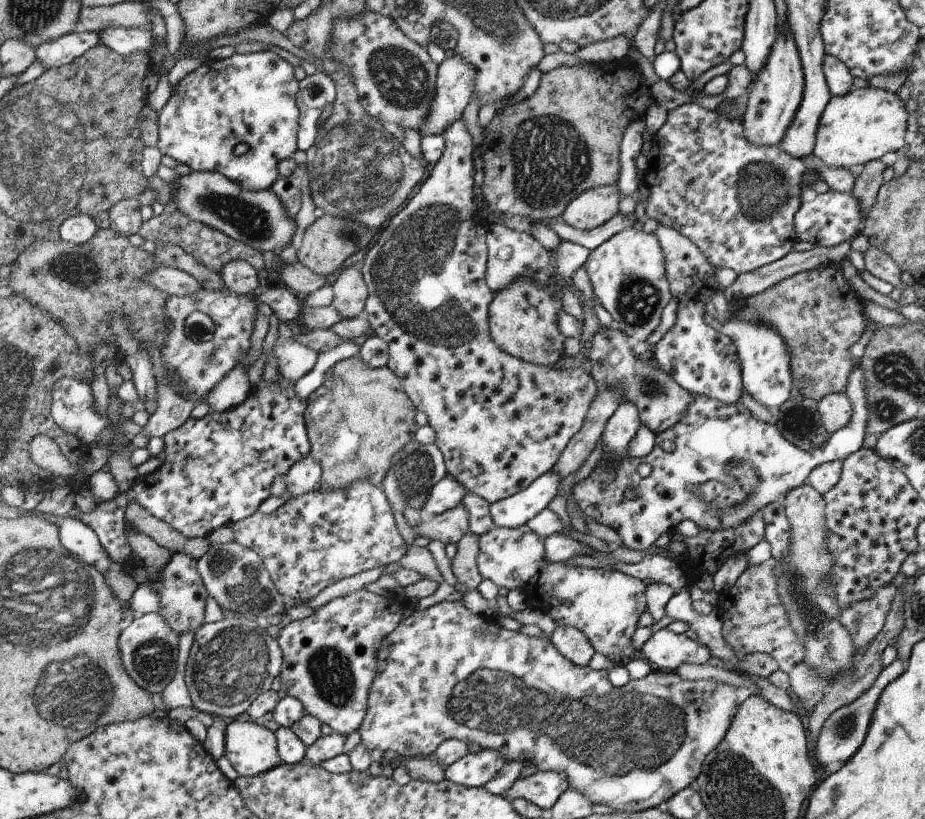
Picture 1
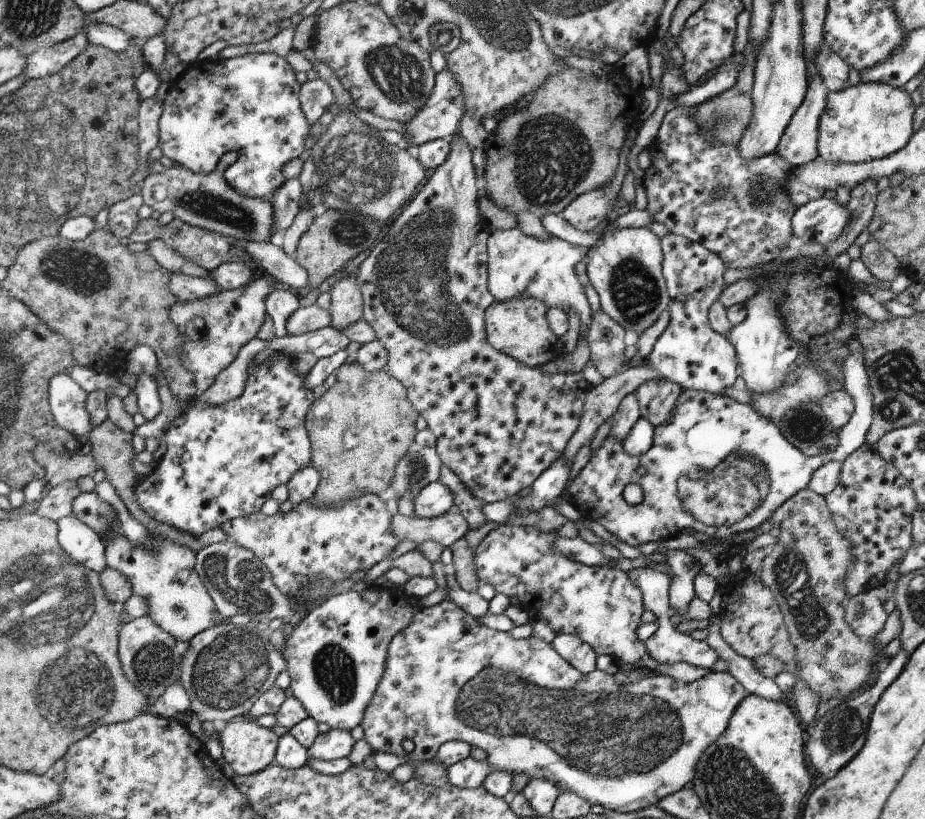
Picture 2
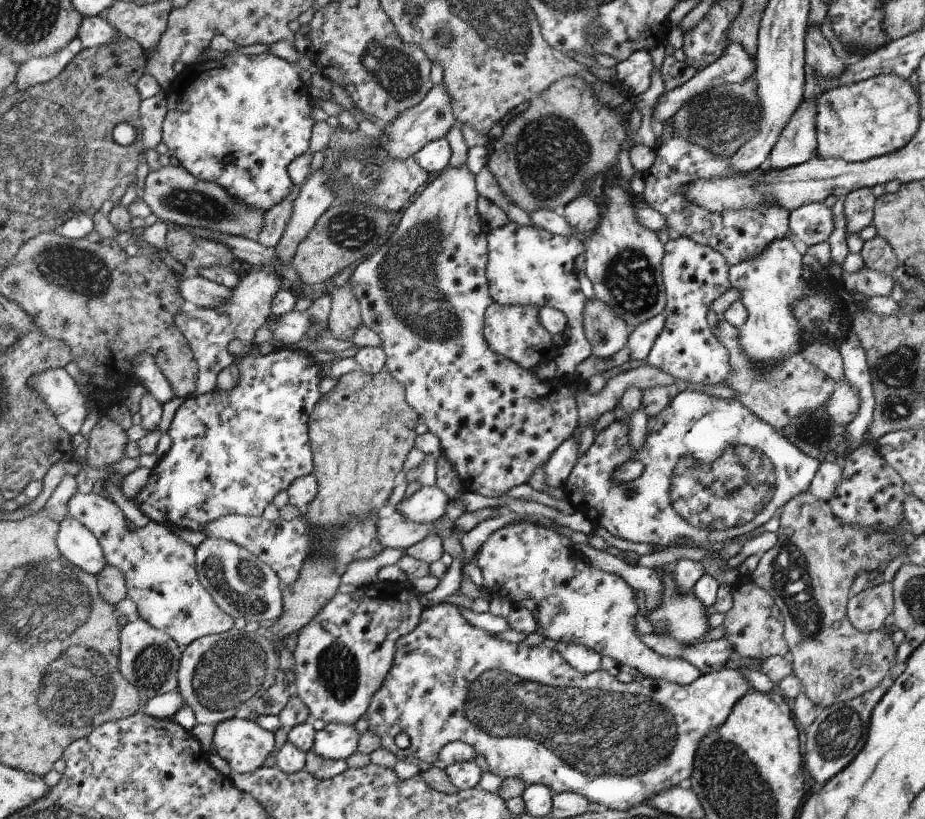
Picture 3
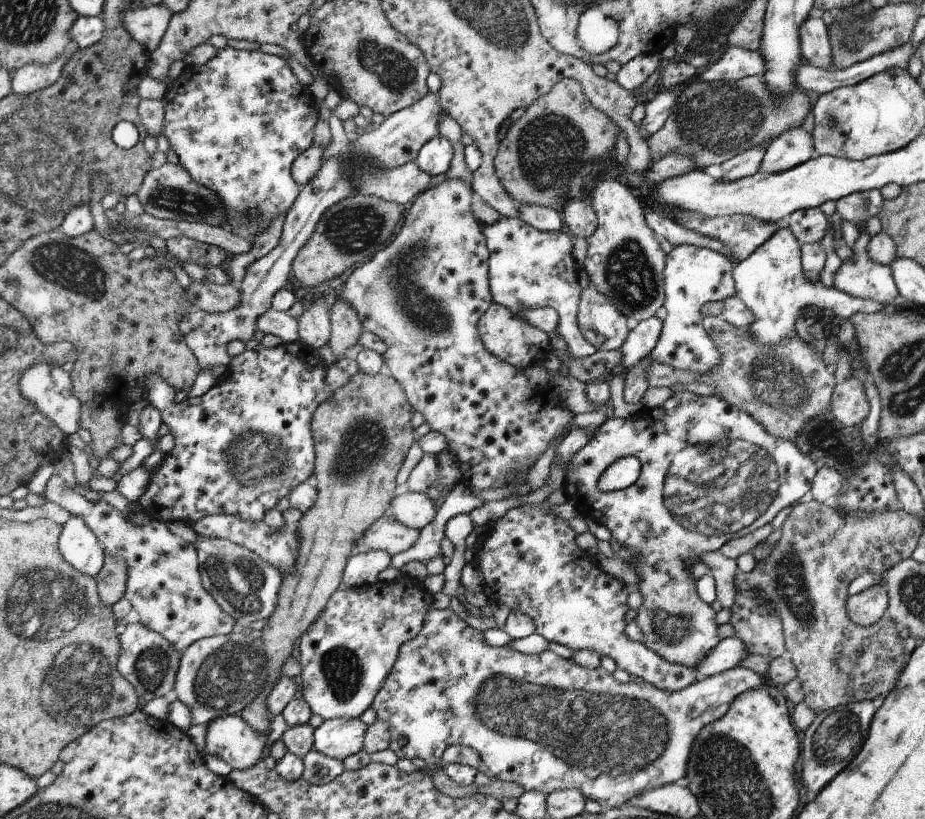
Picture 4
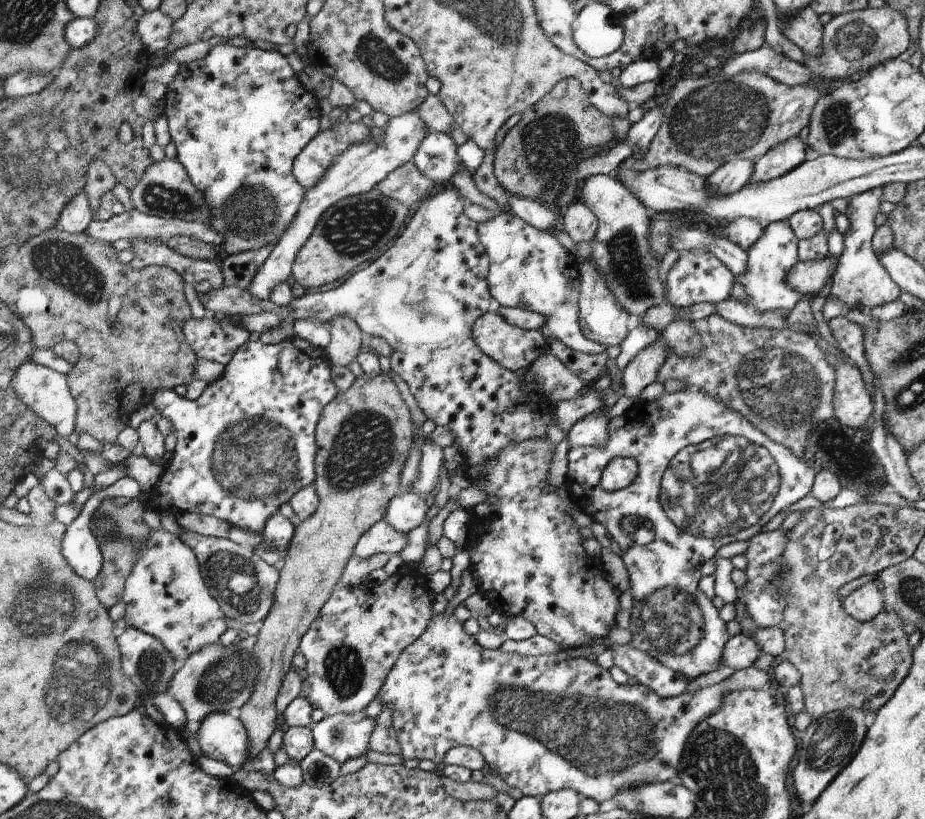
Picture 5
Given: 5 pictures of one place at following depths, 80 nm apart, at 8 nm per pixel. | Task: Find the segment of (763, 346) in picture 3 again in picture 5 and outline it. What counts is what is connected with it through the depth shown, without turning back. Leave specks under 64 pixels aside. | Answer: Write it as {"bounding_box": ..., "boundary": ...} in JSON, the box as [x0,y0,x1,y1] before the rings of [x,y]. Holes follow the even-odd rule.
{"bounding_box":[738,219,814,312],"boundary":[[[789,219],[769,222],[763,228],[763,235],[747,248],[747,267],[745,273],[738,277],[747,292],[748,304],[758,312],[768,312],[784,308],[792,310],[798,300],[812,300],[814,297],[793,291],[785,284],[785,274],[800,260],[799,238],[794,234]]]}

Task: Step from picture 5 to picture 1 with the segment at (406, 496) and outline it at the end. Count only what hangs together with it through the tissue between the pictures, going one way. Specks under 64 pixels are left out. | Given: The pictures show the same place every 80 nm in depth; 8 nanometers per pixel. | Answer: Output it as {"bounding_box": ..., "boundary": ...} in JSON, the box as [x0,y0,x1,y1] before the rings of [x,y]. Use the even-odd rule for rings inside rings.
{"bounding_box":[420,476,468,514],"boundary":[[[448,476],[435,485],[430,492],[426,502],[420,506],[430,514],[442,514],[447,510],[453,509],[462,502],[468,490],[464,484],[459,483],[456,479]]]}

